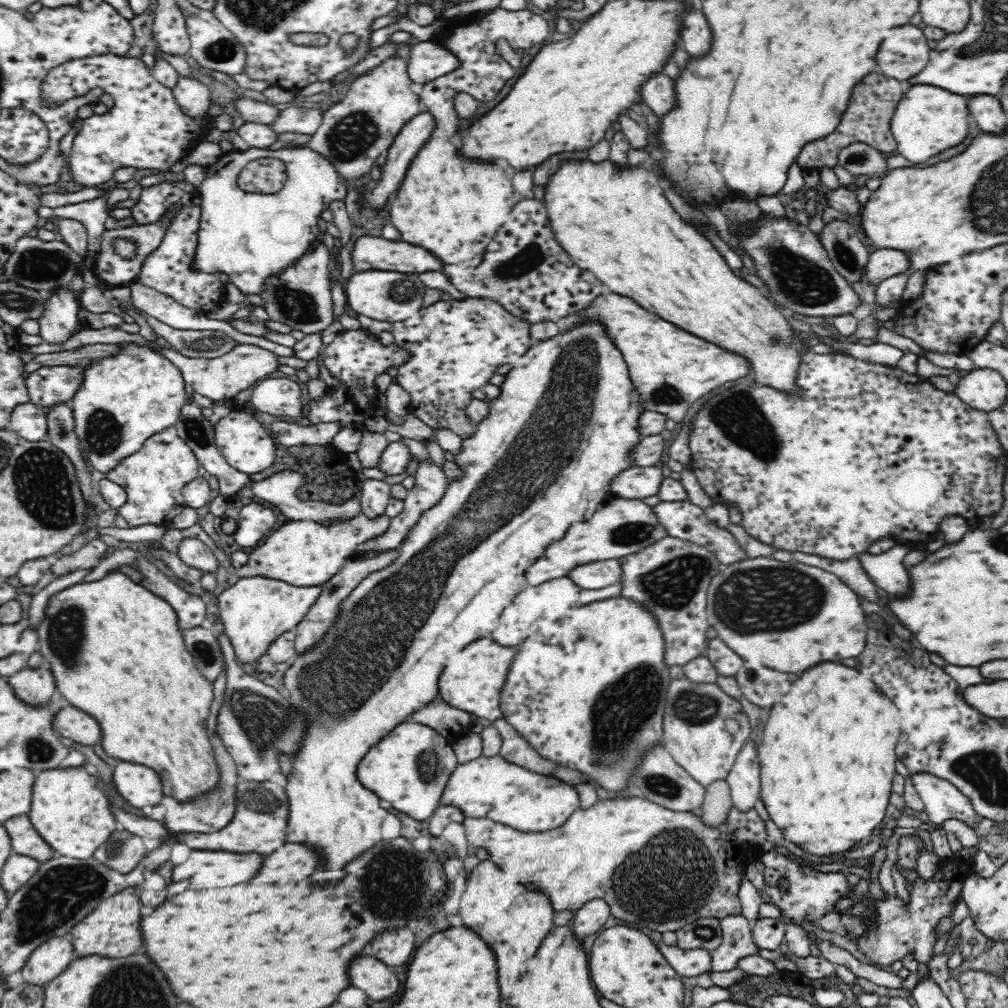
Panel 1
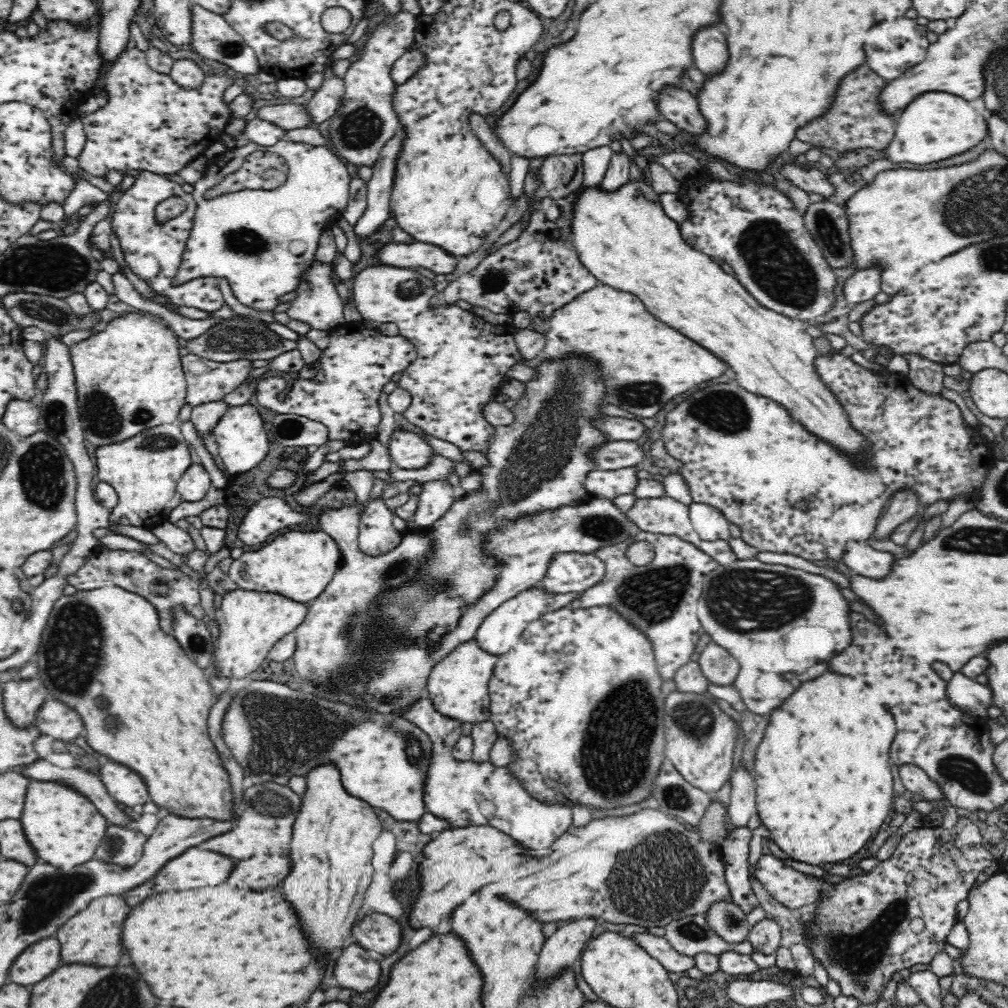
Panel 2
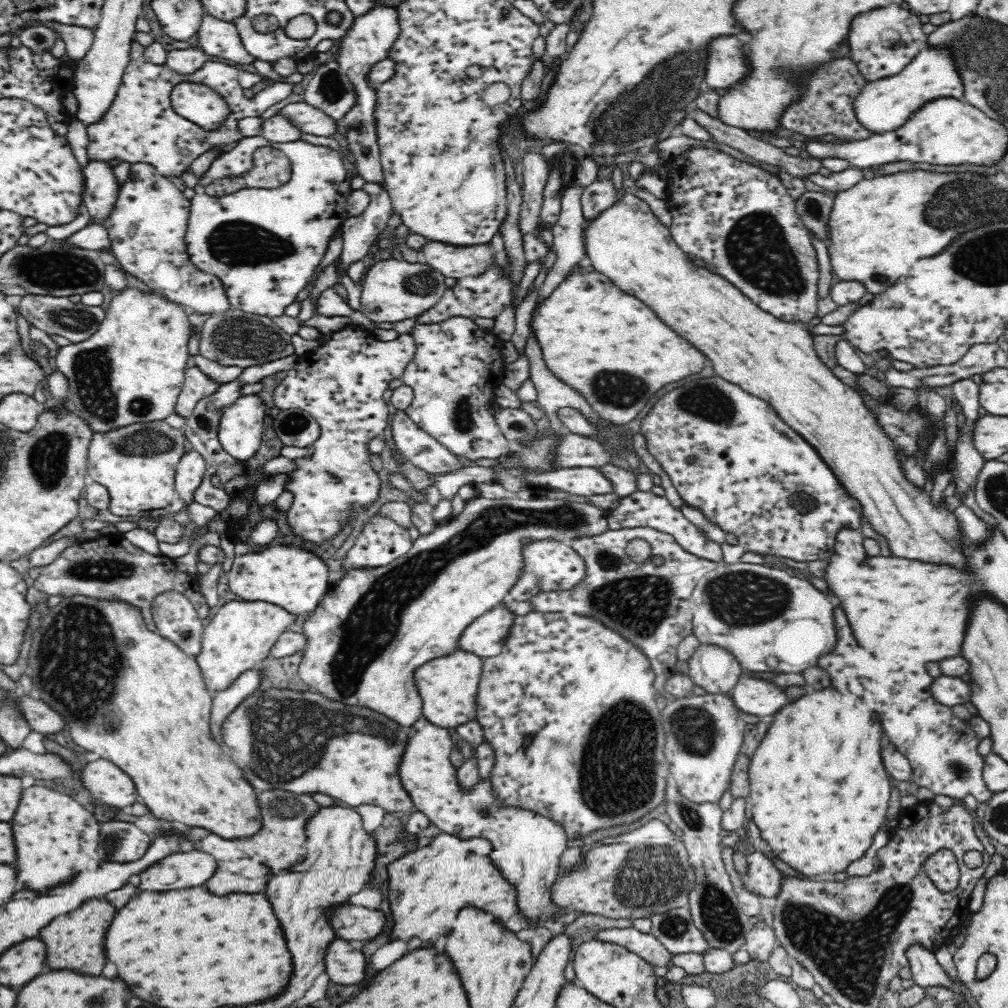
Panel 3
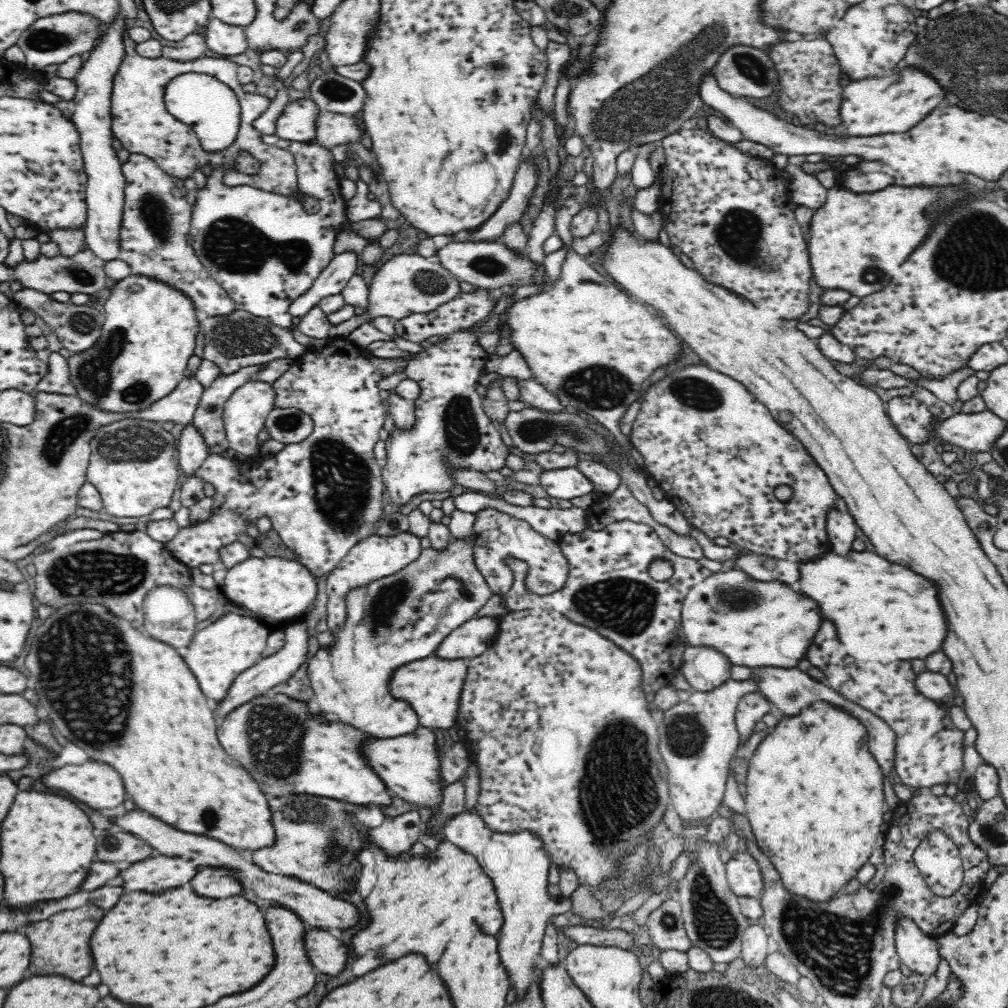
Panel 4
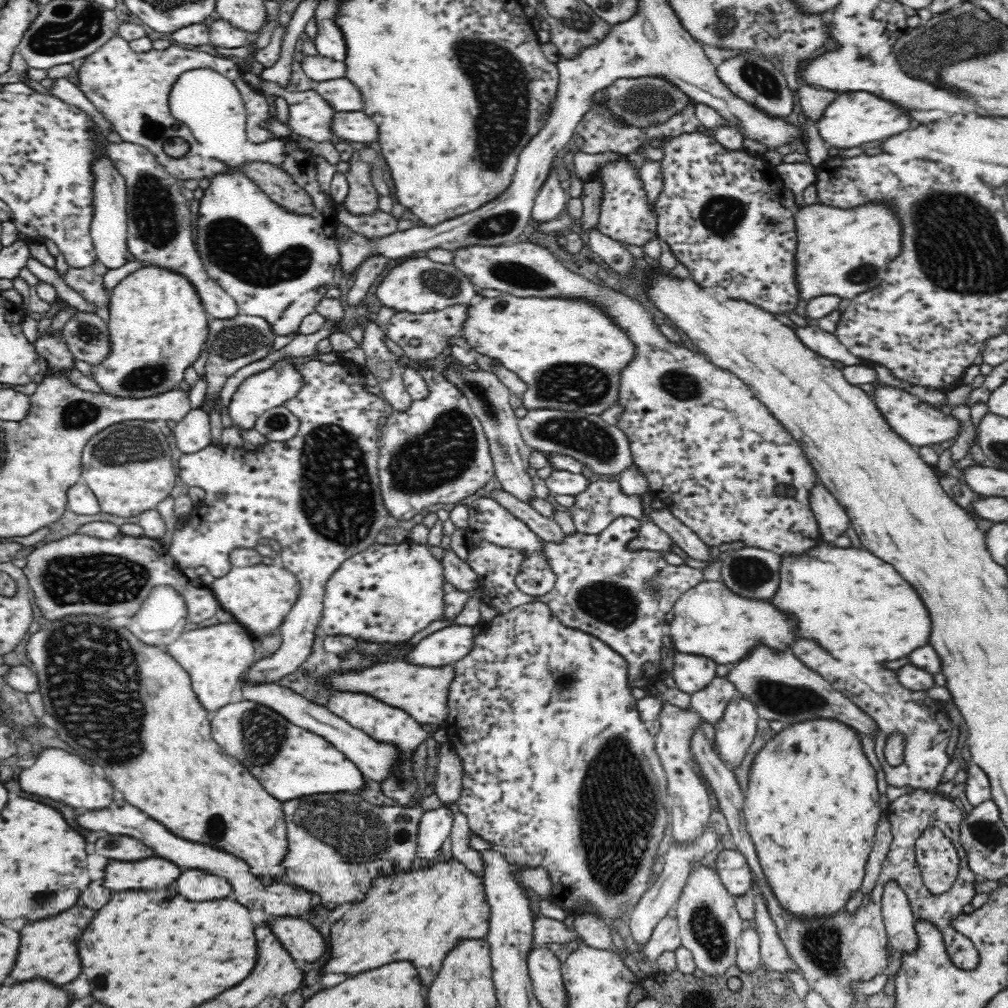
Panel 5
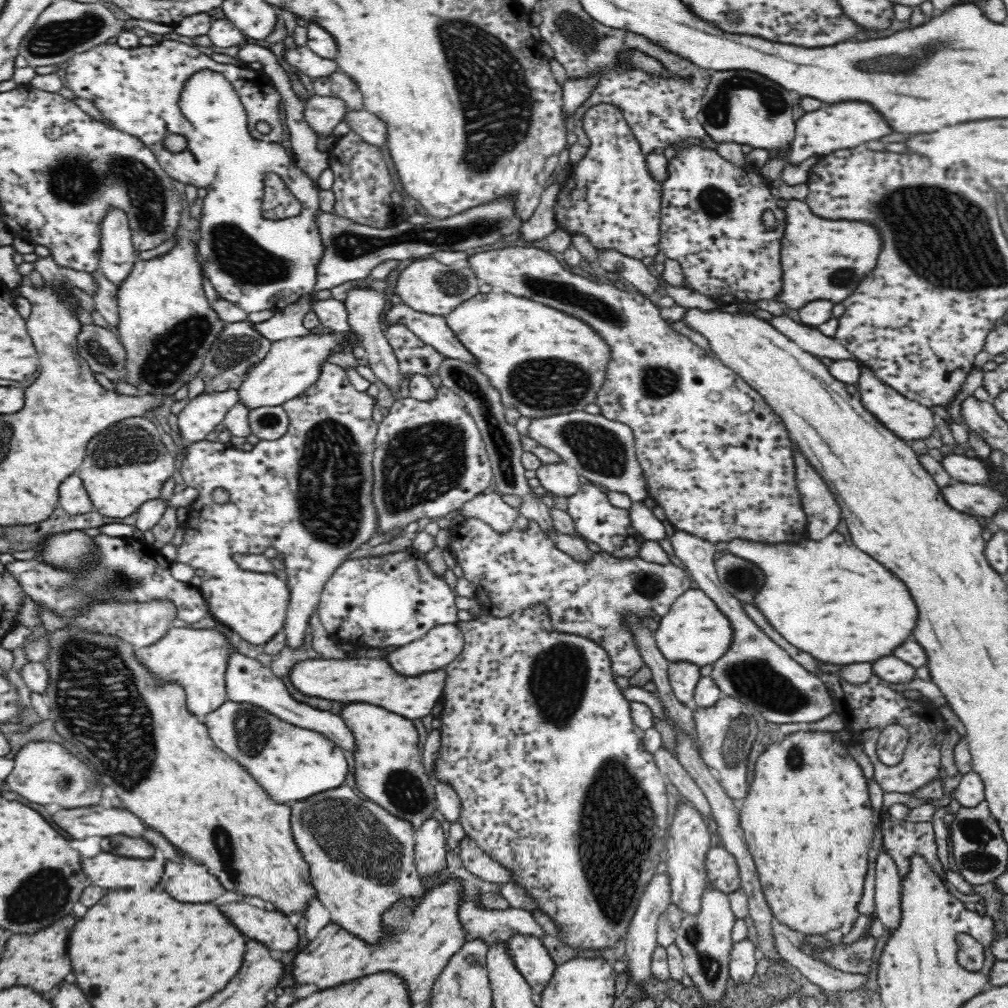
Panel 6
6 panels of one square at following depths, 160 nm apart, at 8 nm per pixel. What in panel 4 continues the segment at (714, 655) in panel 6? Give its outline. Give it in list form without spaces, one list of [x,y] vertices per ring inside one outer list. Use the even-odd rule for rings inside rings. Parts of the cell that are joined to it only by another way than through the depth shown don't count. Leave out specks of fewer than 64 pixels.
[[[732,568],[728,572],[720,570],[711,573],[692,587],[685,596],[681,608],[681,638],[686,646],[707,646],[726,655],[731,664],[758,668],[773,666],[778,668],[794,668],[805,666],[806,651],[812,644],[814,634],[820,628],[820,610],[816,602],[810,598],[802,598],[798,592],[790,590],[780,582],[760,582],[750,579],[742,570]]]

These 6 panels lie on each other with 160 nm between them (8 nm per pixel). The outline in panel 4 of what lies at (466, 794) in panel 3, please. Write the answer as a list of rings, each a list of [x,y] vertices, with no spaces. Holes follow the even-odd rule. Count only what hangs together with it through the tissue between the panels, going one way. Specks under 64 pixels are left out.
[[[419,726],[410,736],[398,736],[397,738],[385,737],[384,739],[371,738],[364,741],[360,740],[359,748],[361,756],[365,758],[365,762],[370,766],[378,778],[384,781],[384,786],[389,789],[393,796],[398,796],[408,803],[412,803],[415,808],[420,806],[430,806],[434,809],[442,803],[442,778],[440,779],[441,763],[436,752],[436,738],[432,734],[432,730],[423,726]],[[474,808],[463,812],[445,822],[443,833],[445,838],[462,850],[475,856],[484,873],[494,883],[494,891],[498,897],[498,906],[502,911],[502,928],[497,932],[498,955],[500,965],[508,973],[510,989],[515,992],[514,1002],[519,1003],[536,981],[536,959],[540,956],[542,939],[546,932],[548,918],[554,914],[570,911],[570,898],[554,898],[548,894],[548,870],[551,863],[542,849],[540,839],[532,832],[517,833],[492,832]]]

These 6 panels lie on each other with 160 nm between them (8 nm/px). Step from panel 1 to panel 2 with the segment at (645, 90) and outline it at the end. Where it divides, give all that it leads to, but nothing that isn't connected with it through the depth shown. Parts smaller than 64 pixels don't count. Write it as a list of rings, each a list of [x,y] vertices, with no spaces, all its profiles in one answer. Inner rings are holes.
[[[664,87],[657,96],[659,112],[678,128],[692,134],[705,133],[707,120],[702,114],[698,99],[684,88]]]

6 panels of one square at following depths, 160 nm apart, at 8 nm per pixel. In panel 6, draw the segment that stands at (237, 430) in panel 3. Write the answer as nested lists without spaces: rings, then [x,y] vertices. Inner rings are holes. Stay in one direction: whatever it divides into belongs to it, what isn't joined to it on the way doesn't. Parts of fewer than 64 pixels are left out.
[[[312,330],[309,336],[291,337],[279,340],[271,344],[267,355],[257,364],[254,365],[245,376],[238,395],[240,403],[246,404],[248,408],[258,408],[258,406],[283,406],[288,400],[296,398],[303,394],[310,386],[316,384],[322,372],[322,365],[330,362],[328,358],[335,352],[345,352],[345,346],[350,345],[354,348],[360,345],[361,339],[358,333],[351,330],[348,333],[334,333],[328,330]]]

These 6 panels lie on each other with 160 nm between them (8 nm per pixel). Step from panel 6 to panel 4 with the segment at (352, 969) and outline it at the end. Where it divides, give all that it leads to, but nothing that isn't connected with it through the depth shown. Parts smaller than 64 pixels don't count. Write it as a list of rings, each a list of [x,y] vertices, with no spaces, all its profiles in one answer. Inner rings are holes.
[[[442,841],[438,849],[427,856],[414,856],[409,860],[390,860],[384,852],[371,847],[376,861],[377,880],[370,894],[364,899],[366,906],[366,924],[360,926],[350,938],[350,948],[356,958],[372,952],[378,952],[386,962],[402,958],[406,954],[422,954],[431,967],[438,967],[438,960],[446,952],[448,942],[462,930],[468,930],[472,924],[485,935],[496,935],[502,928],[502,911],[498,906],[498,897],[494,883],[484,873],[475,856],[468,854],[450,841]]]

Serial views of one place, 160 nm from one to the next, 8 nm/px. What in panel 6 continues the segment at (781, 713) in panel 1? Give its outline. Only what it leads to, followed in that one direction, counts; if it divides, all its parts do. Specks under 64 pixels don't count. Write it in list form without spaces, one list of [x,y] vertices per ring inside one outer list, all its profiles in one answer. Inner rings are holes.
[[[796,732],[787,736],[780,743],[775,743],[765,752],[760,754],[753,773],[751,773],[749,789],[746,798],[744,798],[744,806],[740,810],[740,826],[742,827],[747,847],[753,856],[754,864],[759,875],[760,885],[764,899],[772,911],[772,916],[788,926],[788,928],[802,932],[802,934],[810,934],[810,936],[836,936],[838,929],[848,919],[850,914],[856,912],[856,908],[861,901],[863,895],[864,882],[866,880],[866,870],[868,870],[868,844],[874,840],[874,811],[871,801],[868,798],[868,783],[866,776],[860,766],[848,754],[847,746],[843,746],[838,740],[834,740],[833,734],[830,732]]]

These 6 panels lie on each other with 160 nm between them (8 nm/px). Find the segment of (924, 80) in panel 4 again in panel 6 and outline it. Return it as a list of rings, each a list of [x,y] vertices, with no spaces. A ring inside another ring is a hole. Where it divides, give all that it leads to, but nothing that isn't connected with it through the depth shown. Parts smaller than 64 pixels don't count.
[[[846,102],[846,104],[826,104],[824,107],[814,112],[806,112],[795,120],[795,135],[791,142],[791,151],[786,159],[789,162],[798,164],[804,162],[807,158],[816,155],[821,158],[824,155],[832,154],[844,148],[854,148],[858,144],[868,142],[868,140],[878,140],[880,136],[888,136],[892,134],[892,130],[888,128],[888,124],[884,124],[884,118],[870,106],[864,102]]]

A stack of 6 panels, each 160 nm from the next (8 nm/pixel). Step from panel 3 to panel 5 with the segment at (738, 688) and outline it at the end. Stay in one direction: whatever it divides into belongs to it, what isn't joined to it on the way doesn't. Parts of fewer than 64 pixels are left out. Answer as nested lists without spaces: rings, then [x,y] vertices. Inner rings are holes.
[[[736,696],[724,708],[724,716],[712,724],[713,753],[730,770],[736,772],[744,762],[757,734],[757,708],[742,696]]]

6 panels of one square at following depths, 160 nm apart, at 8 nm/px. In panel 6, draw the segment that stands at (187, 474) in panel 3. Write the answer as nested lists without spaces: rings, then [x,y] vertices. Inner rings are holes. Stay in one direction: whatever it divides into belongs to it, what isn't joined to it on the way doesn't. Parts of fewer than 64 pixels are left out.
[[[206,390],[189,400],[178,414],[178,424],[183,438],[188,443],[205,439],[208,432],[224,420],[226,412],[238,404],[240,395],[236,390],[208,393]]]

